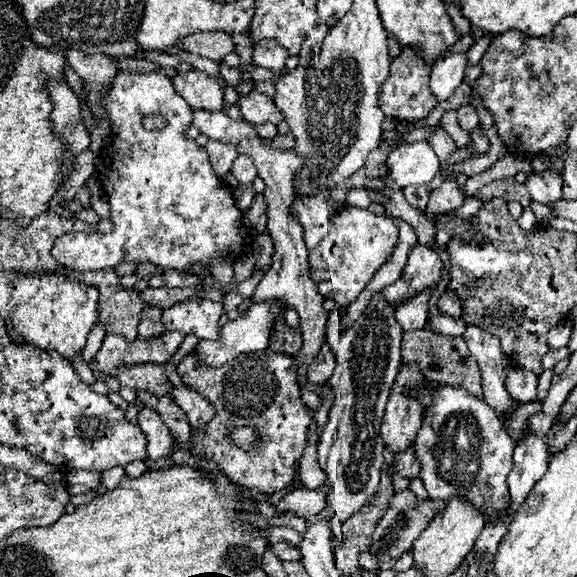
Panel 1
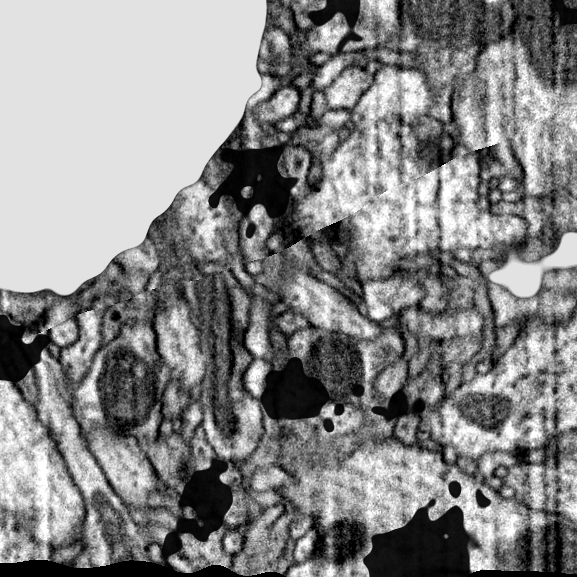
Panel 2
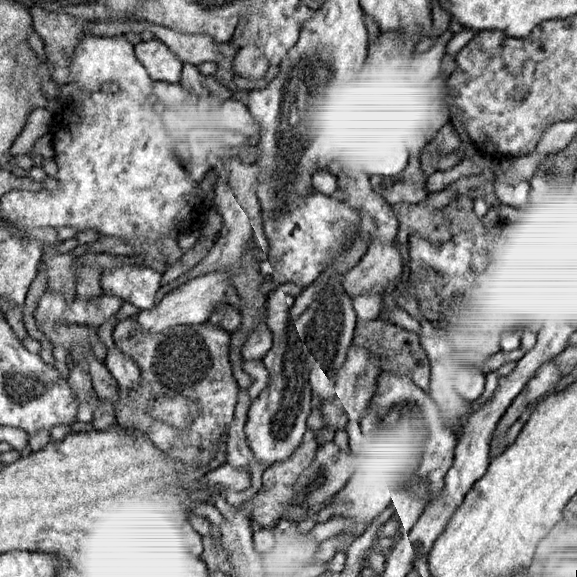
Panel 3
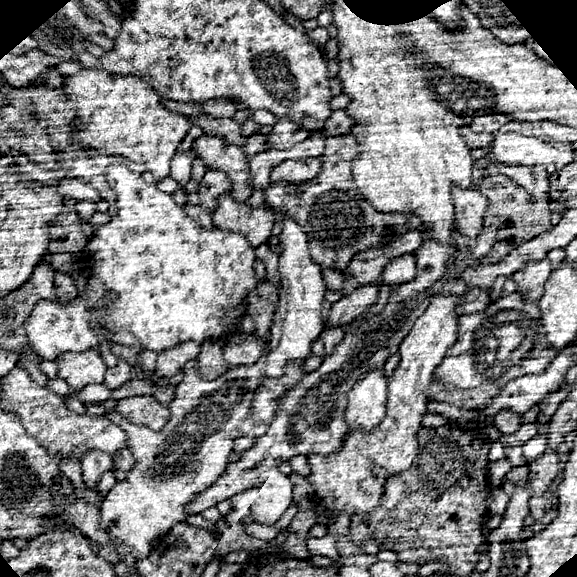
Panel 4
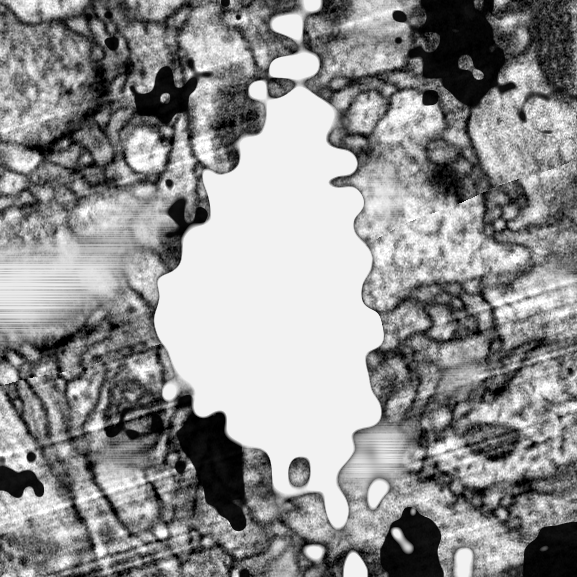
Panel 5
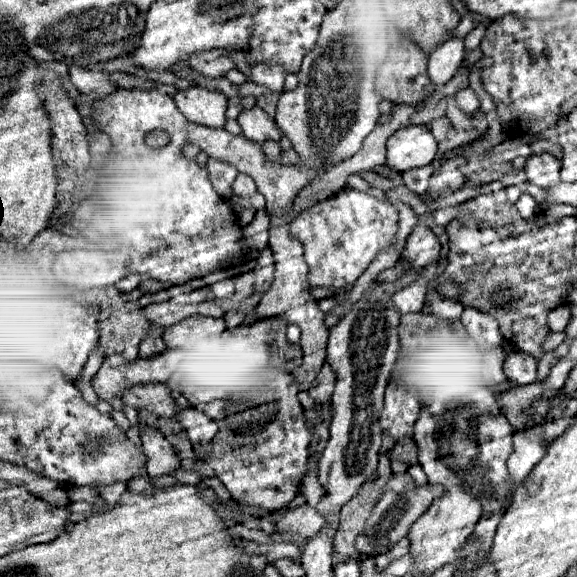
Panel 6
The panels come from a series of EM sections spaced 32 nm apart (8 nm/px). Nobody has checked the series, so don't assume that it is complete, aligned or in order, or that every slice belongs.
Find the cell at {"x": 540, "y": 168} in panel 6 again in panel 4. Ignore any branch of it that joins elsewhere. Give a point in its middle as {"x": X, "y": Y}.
{"x": 382, "y": 571}

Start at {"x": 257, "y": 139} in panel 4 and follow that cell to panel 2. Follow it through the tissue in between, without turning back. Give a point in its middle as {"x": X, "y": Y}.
{"x": 435, "y": 367}

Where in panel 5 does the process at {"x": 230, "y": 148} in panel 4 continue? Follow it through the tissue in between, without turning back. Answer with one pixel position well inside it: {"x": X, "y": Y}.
{"x": 474, "y": 348}

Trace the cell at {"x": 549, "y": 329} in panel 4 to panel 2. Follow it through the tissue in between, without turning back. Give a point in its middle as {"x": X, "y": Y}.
{"x": 126, "y": 468}

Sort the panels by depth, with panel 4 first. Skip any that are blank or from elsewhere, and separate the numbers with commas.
4, 5, 2, 3, 1, 6

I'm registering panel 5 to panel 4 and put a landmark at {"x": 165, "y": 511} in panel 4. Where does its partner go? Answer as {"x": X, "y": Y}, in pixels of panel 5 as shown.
{"x": 202, "y": 84}

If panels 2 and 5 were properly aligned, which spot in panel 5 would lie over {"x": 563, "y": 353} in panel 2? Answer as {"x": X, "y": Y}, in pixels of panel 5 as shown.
{"x": 569, "y": 382}

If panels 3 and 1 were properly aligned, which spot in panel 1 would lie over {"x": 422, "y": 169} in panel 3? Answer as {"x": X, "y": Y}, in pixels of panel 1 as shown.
{"x": 455, "y": 176}

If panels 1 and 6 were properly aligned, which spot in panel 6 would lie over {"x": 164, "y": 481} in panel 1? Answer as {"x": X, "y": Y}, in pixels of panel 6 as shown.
{"x": 165, "y": 498}

